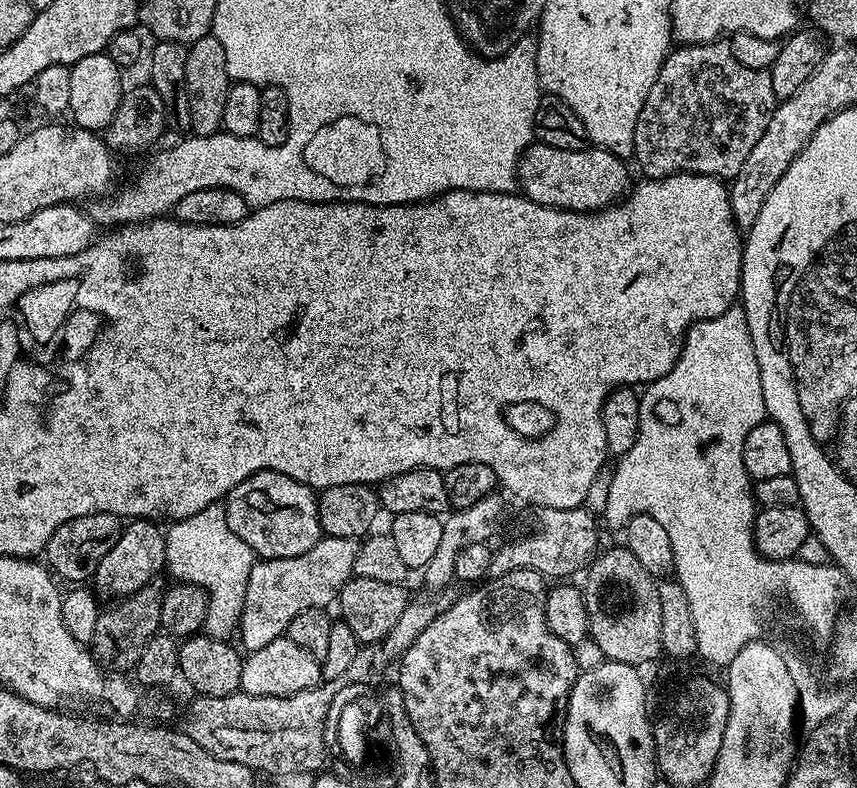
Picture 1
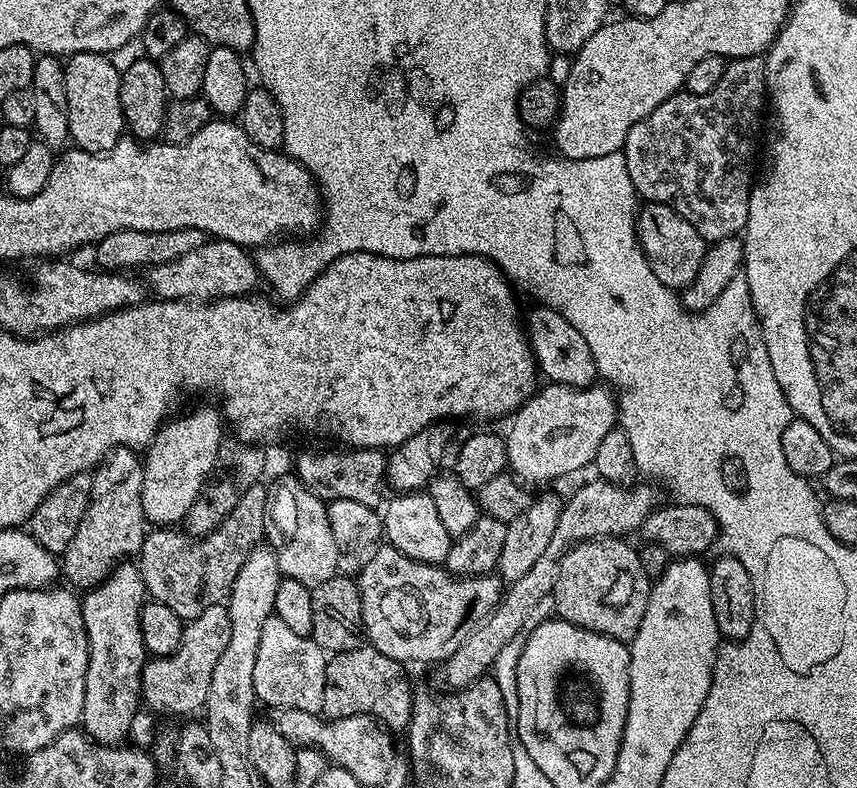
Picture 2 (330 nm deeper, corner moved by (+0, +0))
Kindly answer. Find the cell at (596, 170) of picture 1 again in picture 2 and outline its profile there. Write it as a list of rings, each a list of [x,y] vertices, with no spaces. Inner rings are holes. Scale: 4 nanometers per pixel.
[[[649,203],[639,209],[636,217],[636,231],[642,241],[644,256],[650,262],[658,282],[673,290],[689,288],[702,266],[706,241],[686,218],[682,218],[670,206]],[[648,207],[648,208],[644,208]]]

